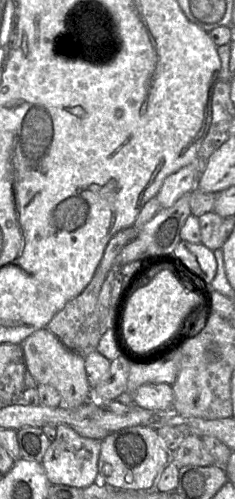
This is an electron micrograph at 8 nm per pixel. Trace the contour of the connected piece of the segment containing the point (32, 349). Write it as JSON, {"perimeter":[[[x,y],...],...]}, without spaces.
{"perimeter":[[[47,328],[35,331],[20,343],[26,364],[26,370],[38,384],[54,387],[61,396],[60,408],[76,408],[92,399],[92,387],[89,384],[84,354],[68,349]]]}

